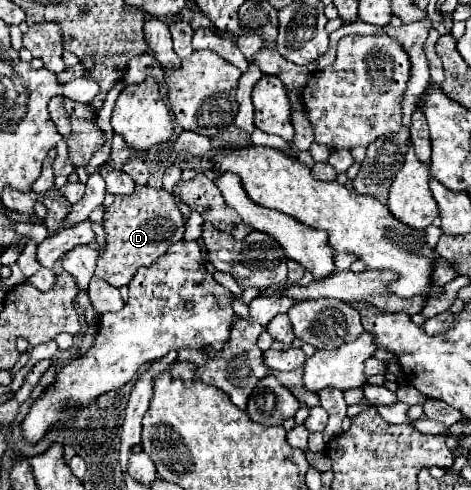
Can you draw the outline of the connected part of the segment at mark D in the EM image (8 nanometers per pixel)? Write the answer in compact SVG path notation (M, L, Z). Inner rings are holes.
M137 186L131 196L115 196L115 202L107 208L103 228L107 234L107 246L97 260L95 276L117 288L125 286L137 268L151 266L171 244L183 240L185 232L183 214L173 196L163 188L151 186Z

